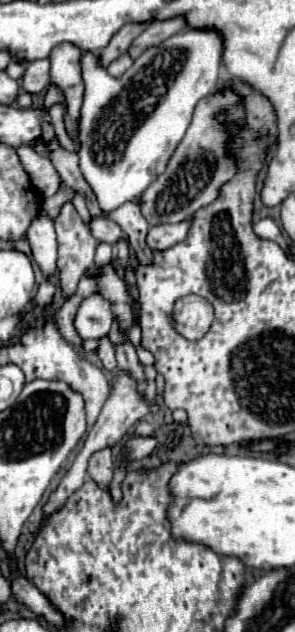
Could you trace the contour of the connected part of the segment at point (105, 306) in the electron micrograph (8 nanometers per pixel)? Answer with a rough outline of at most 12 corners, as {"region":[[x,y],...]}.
{"region":[[100,293],[82,299],[74,317],[82,339],[112,327],[110,303]]}

